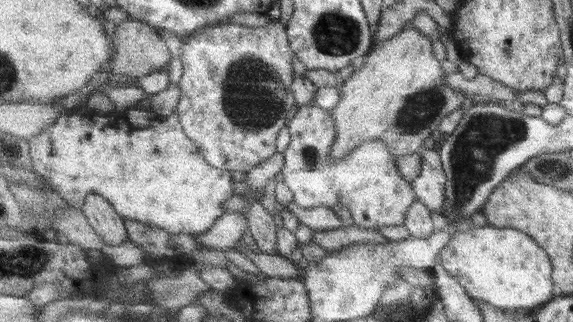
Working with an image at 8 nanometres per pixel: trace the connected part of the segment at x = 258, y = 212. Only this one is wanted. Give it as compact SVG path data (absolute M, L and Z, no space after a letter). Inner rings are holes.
M254 201L248 207L250 233L255 238L263 254L277 255L277 225L273 215L263 207L263 203Z

